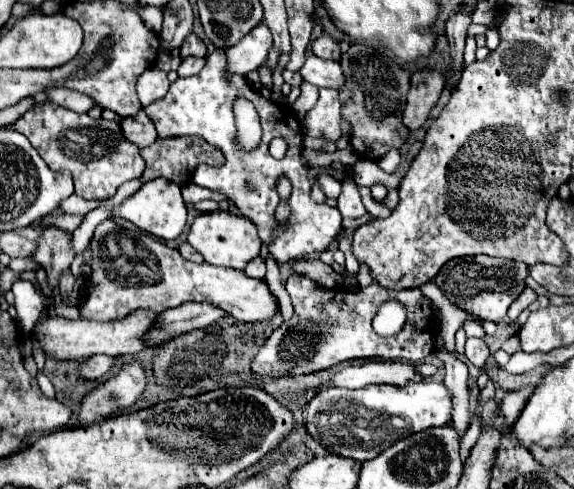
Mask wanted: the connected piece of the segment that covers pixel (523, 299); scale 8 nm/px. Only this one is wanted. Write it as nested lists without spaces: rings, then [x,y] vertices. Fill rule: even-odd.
[[[525,286],[525,290],[517,296],[517,300],[513,302],[513,306],[509,308],[509,312],[507,312],[507,316],[509,316],[509,320],[511,322],[515,322],[517,320],[517,316],[533,302],[533,300],[537,300],[537,294],[535,294],[535,290],[533,288],[529,288],[529,286]]]

